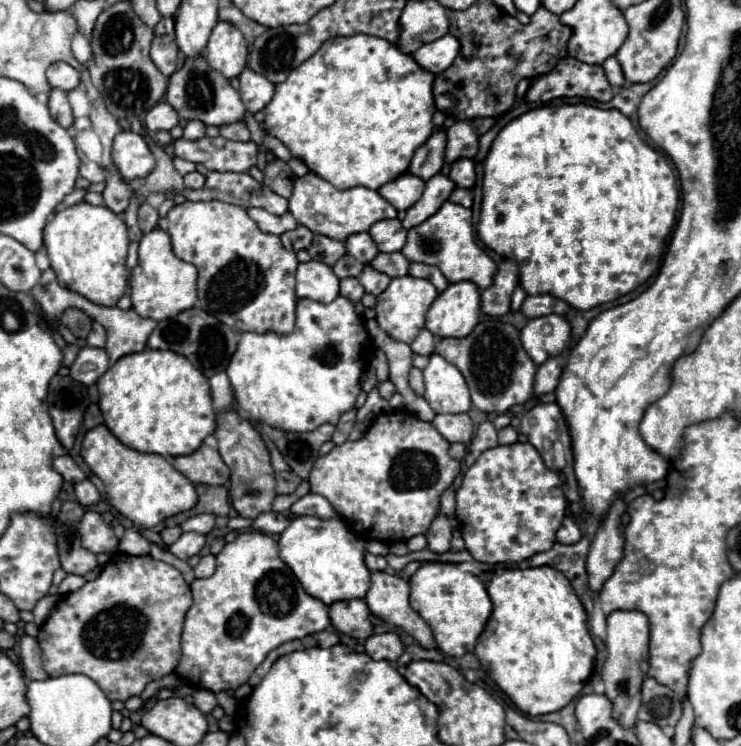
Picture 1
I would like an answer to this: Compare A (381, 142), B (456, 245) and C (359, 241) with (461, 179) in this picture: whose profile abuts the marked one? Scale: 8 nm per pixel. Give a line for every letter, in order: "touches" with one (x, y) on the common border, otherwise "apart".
A: apart
B: apart
C: apart

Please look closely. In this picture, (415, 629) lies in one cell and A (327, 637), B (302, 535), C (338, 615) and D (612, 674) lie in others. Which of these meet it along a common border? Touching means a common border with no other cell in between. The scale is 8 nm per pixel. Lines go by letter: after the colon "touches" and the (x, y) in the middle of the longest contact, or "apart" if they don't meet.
A: apart
B: touches (370, 585)
C: touches (367, 605)
D: apart

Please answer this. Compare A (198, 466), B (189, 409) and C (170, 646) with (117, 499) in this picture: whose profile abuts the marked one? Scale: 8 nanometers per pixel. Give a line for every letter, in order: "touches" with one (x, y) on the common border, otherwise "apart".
A: touches (181, 472)
B: touches (133, 448)
C: touches (132, 554)

